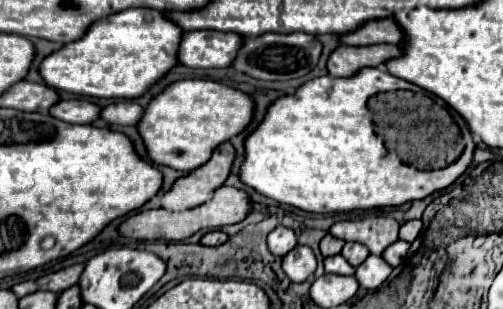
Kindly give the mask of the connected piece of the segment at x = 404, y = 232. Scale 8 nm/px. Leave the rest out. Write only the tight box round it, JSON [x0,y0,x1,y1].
[399,221,421,243]

